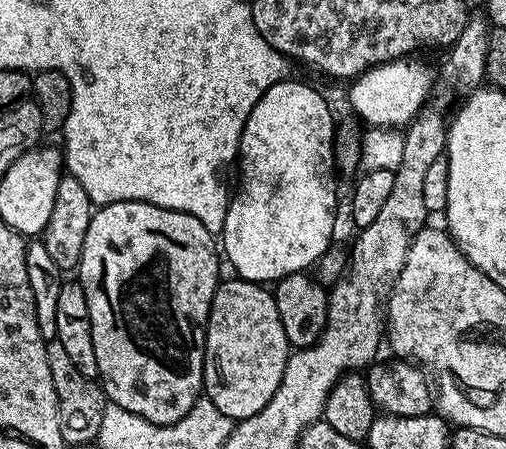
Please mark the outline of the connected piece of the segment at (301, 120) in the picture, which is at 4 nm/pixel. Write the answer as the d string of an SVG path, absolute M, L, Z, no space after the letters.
M294 81L273 82L268 92L260 96L244 124L238 145L242 179L226 207L220 250L225 261L230 261L233 273L245 282L273 284L284 276L309 271L321 262L333 243L334 213L338 210L338 182L334 179L336 121L325 96L316 87Z

